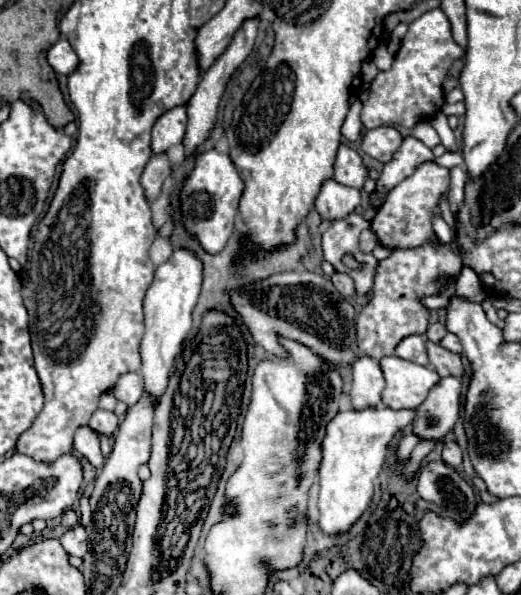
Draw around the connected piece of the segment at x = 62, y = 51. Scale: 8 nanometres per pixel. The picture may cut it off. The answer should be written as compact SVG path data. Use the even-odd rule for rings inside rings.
M59 38L47 52L47 62L51 64L51 68L63 76L67 76L69 72L75 70L77 66L77 54L73 52L71 44L65 38Z

